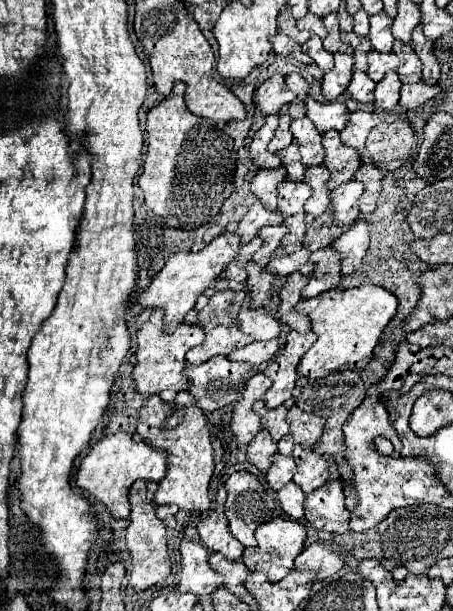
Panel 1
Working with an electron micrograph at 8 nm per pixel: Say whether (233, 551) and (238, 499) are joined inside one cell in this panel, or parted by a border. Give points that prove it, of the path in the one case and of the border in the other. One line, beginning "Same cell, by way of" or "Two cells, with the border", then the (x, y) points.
Two cells, with the border (224, 508), (231, 534), (246, 547)

